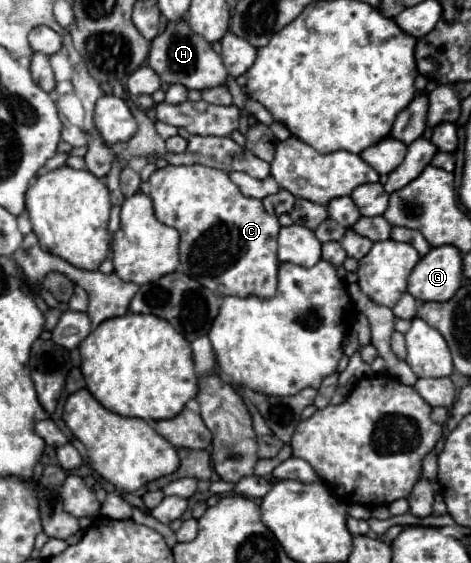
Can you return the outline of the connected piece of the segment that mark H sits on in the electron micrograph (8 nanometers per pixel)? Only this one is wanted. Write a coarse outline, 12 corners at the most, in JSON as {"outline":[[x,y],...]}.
{"outline":[[186,19],[152,41],[162,83],[204,91],[228,73]]}

